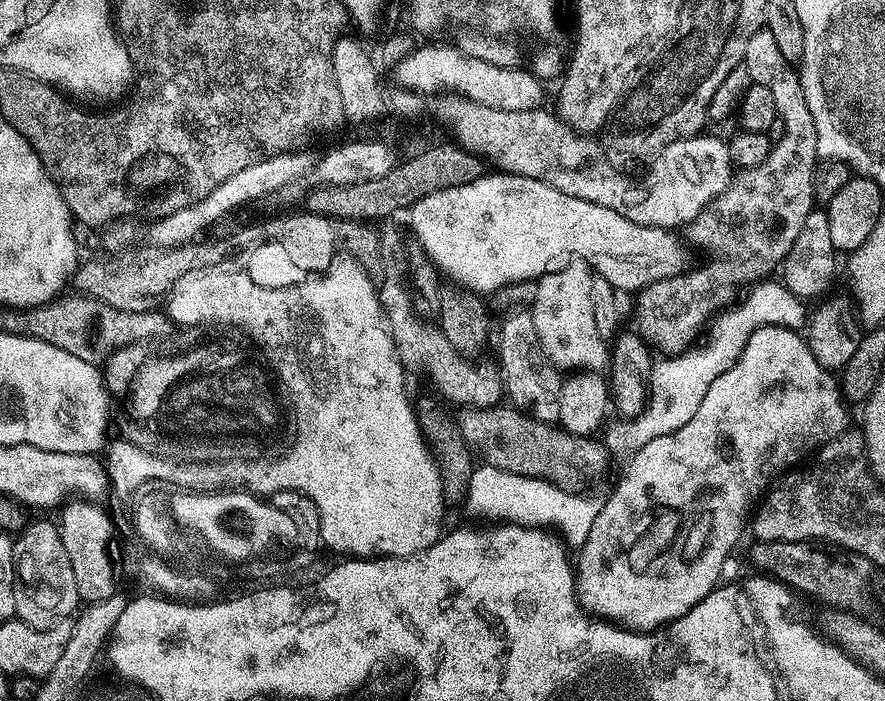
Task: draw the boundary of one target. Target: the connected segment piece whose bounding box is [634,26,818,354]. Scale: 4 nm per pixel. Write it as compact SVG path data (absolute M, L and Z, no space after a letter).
M767 26L761 28L758 34L754 34L754 38L750 38L742 67L747 70L751 83L764 84L773 90L784 88L784 96L782 92L784 133L780 140L773 143L772 153L762 166L739 171L733 177L733 183L718 199L712 201L707 211L699 219L687 225L686 233L688 232L689 236L687 239L689 241L692 239L700 248L709 248L710 251L717 252L721 260L698 274L665 281L649 288L641 288L635 297L635 300L637 299L635 331L639 332L653 349L661 348L661 353L664 354L679 354L693 347L713 316L733 301L732 288L738 287L739 284L751 285L753 281L759 282L765 279L772 274L772 271L775 273L778 266L783 265L788 252L794 246L807 215L814 209L818 130L814 130L814 114L810 114L810 106L806 106L806 94L800 81L799 71L785 58L782 50L778 50L778 41Z

